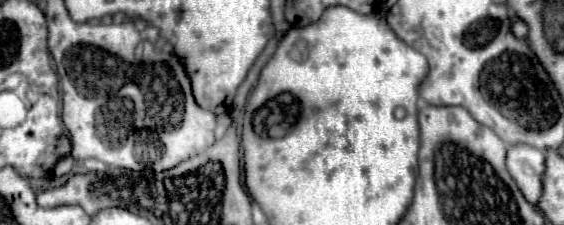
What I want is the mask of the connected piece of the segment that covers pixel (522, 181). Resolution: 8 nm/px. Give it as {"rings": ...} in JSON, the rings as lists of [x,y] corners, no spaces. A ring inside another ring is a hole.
{"rings":[[[513,143],[507,147],[507,169],[525,199],[537,205],[541,195],[541,175],[545,153],[527,143]]]}

